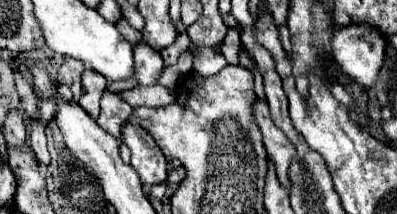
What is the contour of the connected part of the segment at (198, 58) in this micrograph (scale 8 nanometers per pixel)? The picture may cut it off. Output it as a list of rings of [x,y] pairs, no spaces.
[[[199,48],[199,52],[191,54],[191,58],[193,58],[193,72],[199,72],[201,76],[213,76],[227,66],[223,54],[215,52],[213,48]]]

